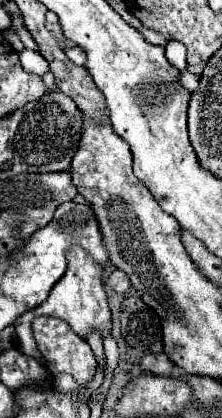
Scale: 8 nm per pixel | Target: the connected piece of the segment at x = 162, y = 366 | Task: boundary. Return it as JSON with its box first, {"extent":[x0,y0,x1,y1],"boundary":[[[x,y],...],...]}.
{"extent":[141,353,173,375],"boundary":[[[147,353],[141,359],[141,369],[147,373],[155,373],[155,375],[171,375],[173,373],[173,363],[169,361],[169,357],[165,353]]]}

